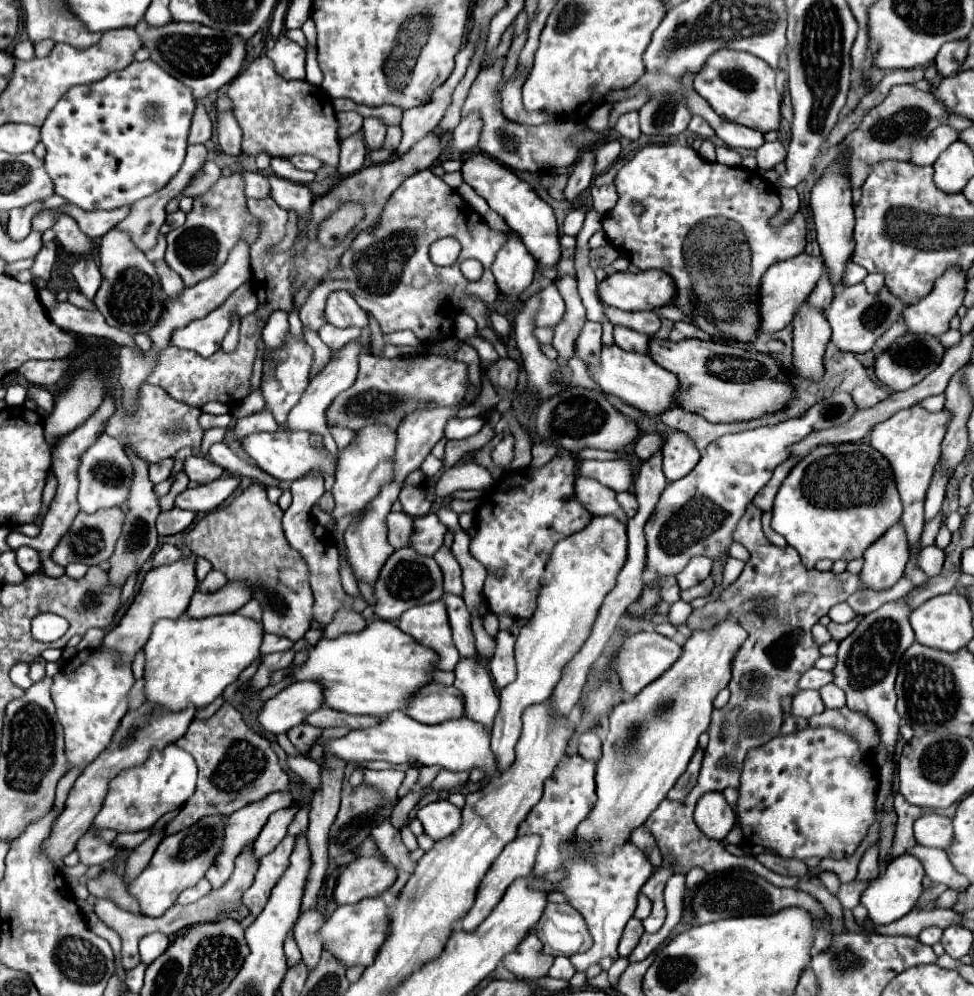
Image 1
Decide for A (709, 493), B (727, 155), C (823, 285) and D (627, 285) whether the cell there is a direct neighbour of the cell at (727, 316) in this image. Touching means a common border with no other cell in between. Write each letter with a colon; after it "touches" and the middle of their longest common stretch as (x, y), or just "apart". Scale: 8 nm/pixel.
A: apart
B: touches (727, 164)
C: apart
D: touches (669, 275)

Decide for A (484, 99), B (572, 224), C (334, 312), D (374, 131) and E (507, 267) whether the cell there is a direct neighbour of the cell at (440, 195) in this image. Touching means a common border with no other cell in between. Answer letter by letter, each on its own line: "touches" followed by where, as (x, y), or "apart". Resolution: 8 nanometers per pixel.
A: apart
B: apart
C: touches (352, 298)
D: apart
E: touches (492, 271)

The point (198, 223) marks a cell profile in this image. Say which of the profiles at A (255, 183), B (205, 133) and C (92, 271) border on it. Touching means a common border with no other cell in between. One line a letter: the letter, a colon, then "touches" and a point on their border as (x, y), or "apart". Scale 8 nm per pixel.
A: touches (242, 185)
B: apart
C: apart

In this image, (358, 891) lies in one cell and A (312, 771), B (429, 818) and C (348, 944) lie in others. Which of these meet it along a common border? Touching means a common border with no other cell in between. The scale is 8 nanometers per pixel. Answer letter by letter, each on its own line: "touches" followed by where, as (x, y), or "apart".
A: apart
B: apart
C: touches (361, 900)

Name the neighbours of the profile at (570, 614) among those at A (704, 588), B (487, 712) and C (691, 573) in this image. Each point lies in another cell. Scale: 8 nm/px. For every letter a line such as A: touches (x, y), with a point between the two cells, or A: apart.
A: apart
B: touches (497, 710)
C: apart

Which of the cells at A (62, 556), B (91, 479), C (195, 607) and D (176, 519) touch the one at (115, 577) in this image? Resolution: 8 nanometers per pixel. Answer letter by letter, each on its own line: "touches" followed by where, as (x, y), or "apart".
A: touches (118, 537)
B: touches (131, 471)
C: apart
D: touches (155, 525)

